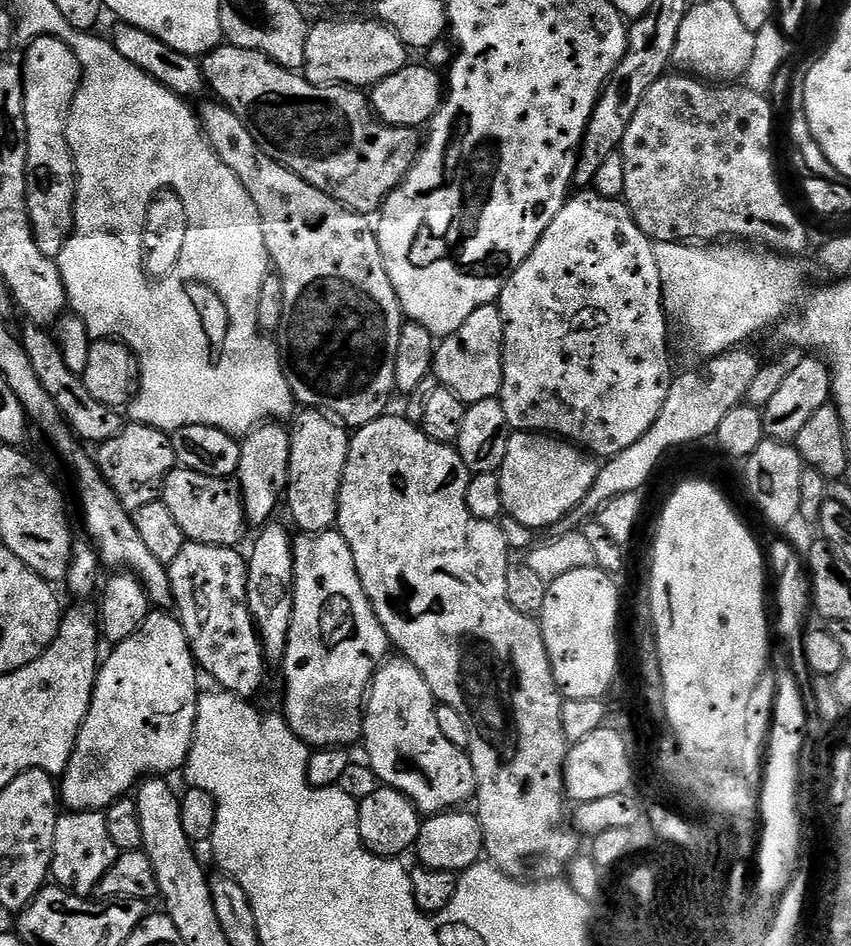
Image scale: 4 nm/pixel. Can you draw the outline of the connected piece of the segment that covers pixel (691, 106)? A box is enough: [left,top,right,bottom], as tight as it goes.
[620,74,810,254]

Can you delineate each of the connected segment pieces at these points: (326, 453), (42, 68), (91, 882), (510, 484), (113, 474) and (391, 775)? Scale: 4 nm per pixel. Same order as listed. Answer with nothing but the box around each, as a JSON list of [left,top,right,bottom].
[[286,408,351,533],[22,36,84,257],[51,811,117,897],[498,431,597,529],[94,423,177,512],[362,659,476,813]]

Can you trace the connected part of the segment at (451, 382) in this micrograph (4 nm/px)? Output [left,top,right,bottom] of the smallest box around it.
[432,304,504,406]

